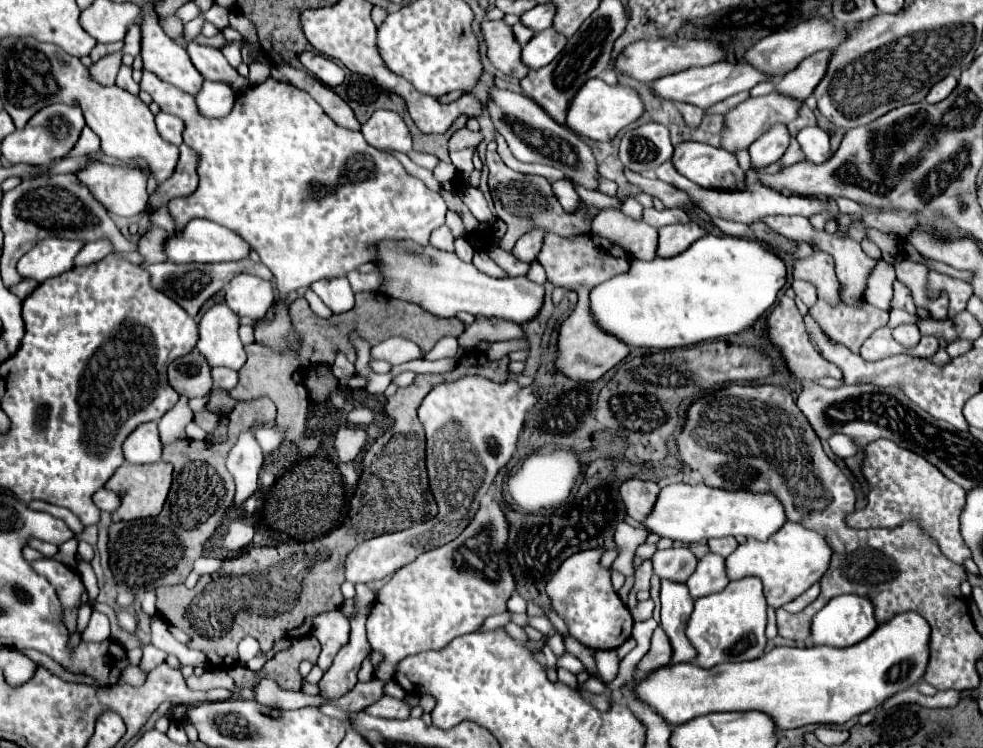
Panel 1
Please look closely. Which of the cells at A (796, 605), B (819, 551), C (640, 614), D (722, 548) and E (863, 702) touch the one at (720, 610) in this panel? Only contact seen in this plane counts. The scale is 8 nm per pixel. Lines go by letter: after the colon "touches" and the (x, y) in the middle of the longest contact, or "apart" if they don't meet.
A: apart
B: touches (761, 585)
C: apart
D: apart
E: touches (728, 661)

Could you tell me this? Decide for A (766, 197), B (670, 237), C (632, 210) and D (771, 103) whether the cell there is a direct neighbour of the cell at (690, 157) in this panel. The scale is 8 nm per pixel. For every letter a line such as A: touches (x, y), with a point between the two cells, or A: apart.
A: touches (699, 184)
B: apart
C: apart
D: touches (728, 150)

